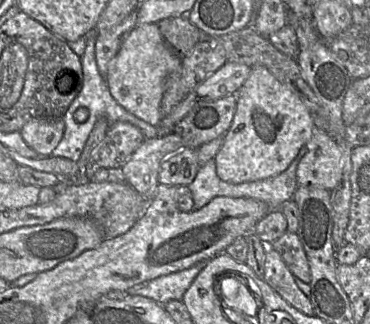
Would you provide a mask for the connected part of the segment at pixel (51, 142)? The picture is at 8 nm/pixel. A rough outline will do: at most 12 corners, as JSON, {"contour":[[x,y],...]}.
{"contour":[[39,117],[20,130],[25,143],[49,157],[63,138],[63,118]]}

